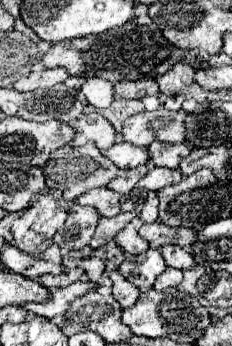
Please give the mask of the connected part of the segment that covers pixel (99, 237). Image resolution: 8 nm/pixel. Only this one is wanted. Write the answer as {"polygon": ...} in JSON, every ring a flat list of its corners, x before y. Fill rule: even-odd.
{"polygon":[[132,210,131,212,122,212,118,216,112,216,112,218,100,218,98,220,98,226,96,226,96,232,90,240,90,248,100,248,104,244,108,244,128,222,132,222,136,216,138,216,139,210]]}

